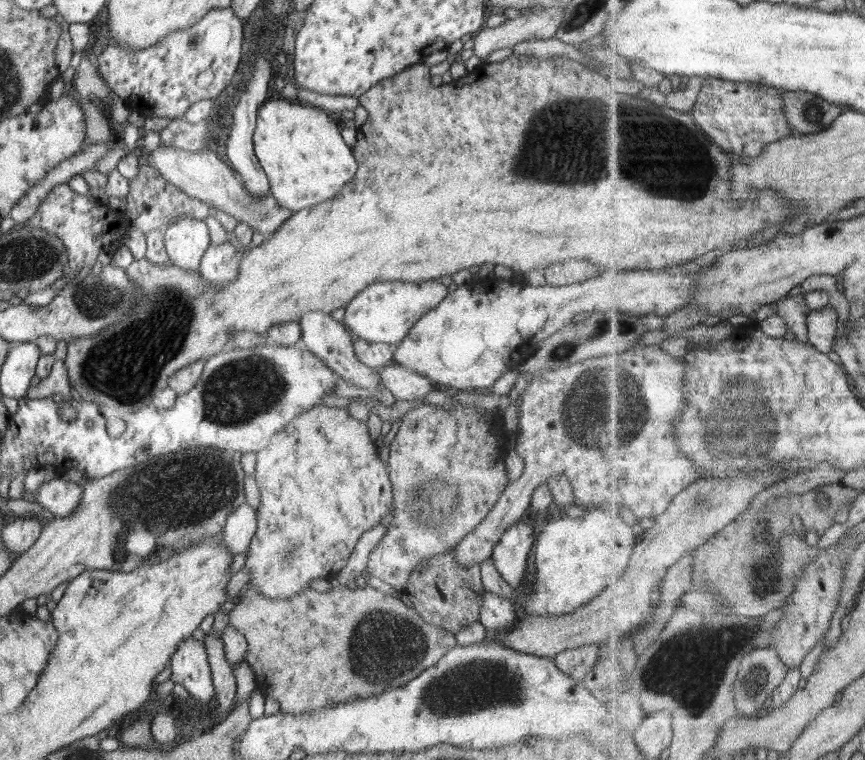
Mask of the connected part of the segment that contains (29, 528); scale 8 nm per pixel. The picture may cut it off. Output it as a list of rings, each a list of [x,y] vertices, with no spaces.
[[[17,518],[1,530],[1,537],[5,550],[17,554],[19,557],[26,552],[39,537],[43,529],[43,522],[38,518]]]

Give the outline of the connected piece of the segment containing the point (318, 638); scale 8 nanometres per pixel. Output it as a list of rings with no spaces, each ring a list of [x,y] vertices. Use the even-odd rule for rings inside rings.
[[[253,586],[244,588],[239,597],[230,604],[228,607],[229,624],[230,626],[239,630],[247,640],[247,653],[245,656],[245,662],[247,662],[255,672],[256,686],[261,690],[265,696],[271,695],[275,700],[280,702],[280,708],[282,713],[290,713],[290,715],[298,716],[300,713],[309,713],[310,711],[316,711],[324,707],[331,707],[338,703],[346,701],[352,701],[359,698],[368,698],[382,694],[384,691],[389,691],[391,688],[405,685],[409,680],[416,678],[422,671],[434,666],[438,660],[442,658],[451,648],[457,645],[455,636],[450,631],[444,630],[436,625],[432,625],[426,622],[412,607],[407,607],[405,603],[400,602],[400,599],[390,595],[384,595],[384,593],[377,589],[370,587],[357,587],[354,590],[349,587],[339,586],[338,588],[332,588],[331,591],[322,593],[315,591],[314,589],[306,588],[301,590],[298,594],[291,596],[291,598],[268,598],[258,592]],[[366,610],[372,612],[372,610],[390,610],[390,612],[374,612],[370,614],[366,620],[362,620],[366,616]],[[350,638],[356,638],[356,664],[350,664]]]

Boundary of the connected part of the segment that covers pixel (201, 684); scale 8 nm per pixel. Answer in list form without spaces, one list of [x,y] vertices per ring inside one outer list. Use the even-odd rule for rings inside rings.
[[[185,638],[171,656],[169,667],[172,682],[182,684],[202,706],[212,704],[215,690],[204,642]]]

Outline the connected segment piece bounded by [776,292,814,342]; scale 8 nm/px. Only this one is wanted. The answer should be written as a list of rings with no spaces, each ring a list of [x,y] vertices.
[[[801,292],[796,296],[788,295],[786,299],[776,302],[776,305],[779,310],[778,314],[786,318],[798,338],[804,342],[810,341],[810,314],[814,312],[814,309],[810,307],[805,293]]]

